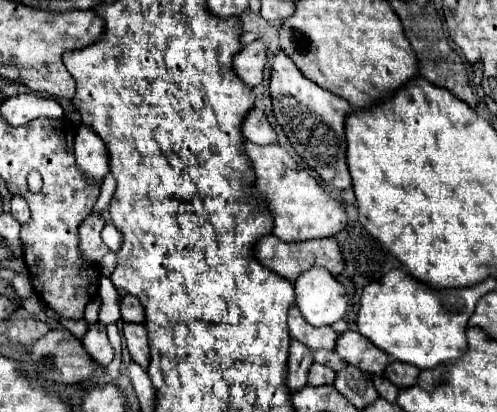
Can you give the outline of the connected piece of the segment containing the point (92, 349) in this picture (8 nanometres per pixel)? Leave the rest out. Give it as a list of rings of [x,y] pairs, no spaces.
[[[92,326],[88,330],[88,334],[82,338],[82,346],[98,366],[108,366],[114,358],[114,350],[108,342],[106,328],[102,328],[102,326]]]

